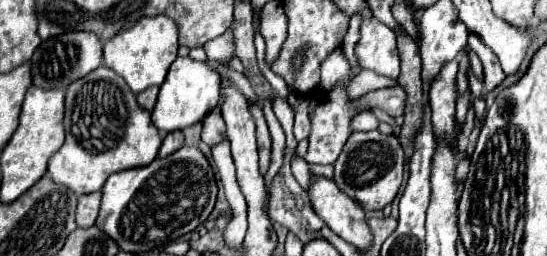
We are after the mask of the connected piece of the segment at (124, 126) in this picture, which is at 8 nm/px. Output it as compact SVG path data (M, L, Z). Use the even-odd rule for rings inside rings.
M98 67L92 75L68 87L64 129L66 141L50 157L48 173L76 195L100 191L112 173L152 163L162 143L160 131L152 125L150 111L138 107L130 87L108 67Z

